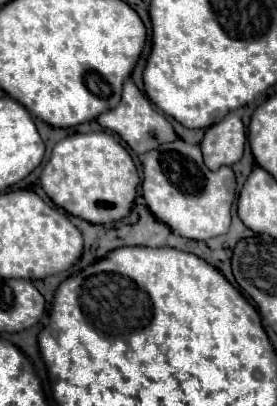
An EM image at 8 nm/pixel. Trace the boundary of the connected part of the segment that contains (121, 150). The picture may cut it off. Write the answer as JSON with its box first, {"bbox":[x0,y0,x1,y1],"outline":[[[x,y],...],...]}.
{"bbox":[40,130,140,224],"outline":[[[102,130],[72,134],[60,140],[42,170],[40,184],[48,198],[68,214],[84,218],[92,224],[106,224],[122,220],[130,214],[140,176],[128,150],[116,140],[114,134]]]}

